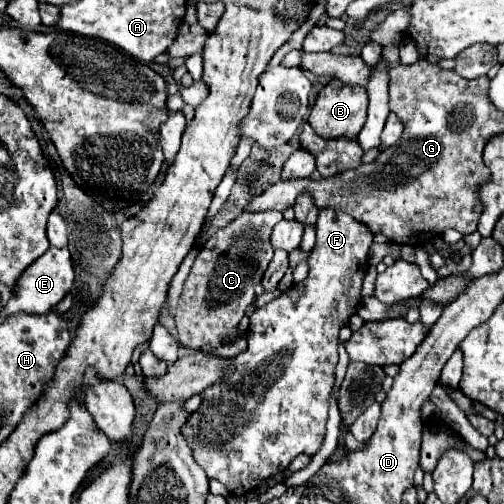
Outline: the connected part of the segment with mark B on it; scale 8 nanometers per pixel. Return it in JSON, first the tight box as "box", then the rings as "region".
{"box":[308,79,368,139],"region":[[[332,79],[330,83],[326,83],[320,89],[320,93],[312,105],[308,123],[316,131],[316,135],[320,135],[322,139],[338,139],[338,137],[356,139],[356,135],[360,133],[360,129],[364,127],[364,121],[366,121],[366,107],[368,107],[366,89],[348,87],[336,79]]]}

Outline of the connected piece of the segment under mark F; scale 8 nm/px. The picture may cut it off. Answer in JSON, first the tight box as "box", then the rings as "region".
{"box":[184,209,372,495],"region":[[[320,209],[320,215],[318,215],[318,221],[316,221],[316,245],[314,249],[310,251],[308,255],[308,265],[310,265],[310,271],[308,271],[308,277],[300,283],[294,283],[288,291],[282,291],[280,297],[272,299],[270,303],[258,307],[252,315],[250,315],[250,325],[248,325],[248,335],[246,335],[246,341],[248,341],[248,347],[230,357],[230,363],[228,363],[228,369],[224,371],[224,377],[220,381],[216,381],[216,385],[210,385],[208,389],[204,389],[200,395],[202,395],[202,403],[198,409],[204,409],[198,417],[198,409],[188,417],[188,421],[184,423],[184,437],[188,437],[188,447],[192,449],[192,455],[196,457],[196,463],[206,471],[208,479],[216,479],[220,481],[222,485],[226,485],[226,489],[232,493],[232,495],[246,495],[248,491],[256,489],[260,485],[260,481],[266,481],[270,475],[274,473],[282,473],[286,471],[288,463],[300,455],[300,453],[306,453],[306,455],[314,455],[318,451],[318,447],[322,445],[324,441],[324,427],[326,427],[326,421],[328,421],[328,405],[330,405],[330,391],[332,391],[332,385],[334,385],[334,367],[338,363],[338,333],[344,325],[348,325],[348,319],[356,313],[356,305],[360,303],[360,289],[362,289],[362,279],[368,271],[368,249],[370,249],[370,243],[372,243],[372,233],[366,225],[360,225],[356,221],[352,221],[352,217],[348,215],[342,215],[342,213],[334,213],[332,209]]]}

